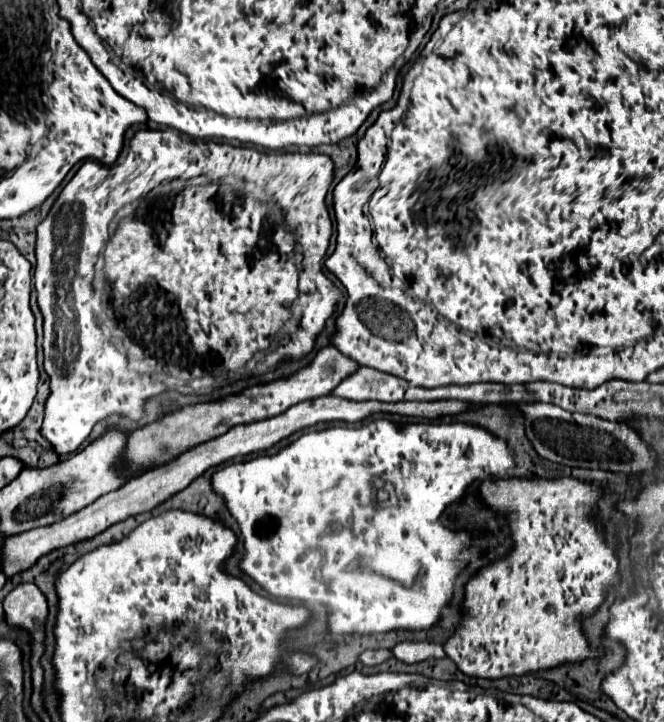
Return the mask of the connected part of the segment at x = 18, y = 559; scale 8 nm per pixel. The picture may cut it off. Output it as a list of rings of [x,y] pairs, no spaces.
[[[320,396],[314,400],[304,400],[300,404],[290,406],[286,412],[282,412],[280,416],[272,416],[266,420],[258,420],[258,422],[250,422],[250,424],[238,424],[232,426],[226,434],[212,438],[208,442],[202,442],[198,446],[194,446],[192,450],[180,454],[178,458],[174,458],[172,462],[152,468],[148,472],[144,472],[138,478],[132,478],[128,484],[124,484],[120,490],[108,492],[106,496],[100,496],[96,502],[92,502],[88,508],[64,518],[62,522],[56,522],[52,526],[44,526],[44,528],[34,528],[28,530],[24,534],[16,534],[4,540],[4,550],[2,550],[2,570],[4,574],[10,578],[26,568],[30,568],[40,556],[56,550],[56,548],[64,548],[68,544],[76,544],[82,542],[84,538],[92,538],[100,532],[104,532],[108,526],[122,522],[130,516],[142,514],[142,512],[150,512],[154,510],[158,504],[162,504],[164,500],[168,500],[170,496],[174,496],[176,492],[184,490],[196,476],[200,476],[202,472],[206,472],[208,468],[220,466],[236,456],[246,456],[252,452],[260,452],[260,450],[268,450],[272,444],[276,444],[278,440],[290,436],[292,432],[298,432],[306,426],[314,426],[318,422],[334,422],[334,420],[342,420],[342,422],[358,422],[366,416],[370,416],[372,412],[398,412],[404,416],[420,416],[420,418],[438,418],[444,414],[458,414],[462,410],[466,410],[470,404],[464,404],[460,400],[434,400],[434,402],[396,402],[396,404],[384,404],[384,402],[352,402],[352,400],[344,400],[344,398],[336,398],[336,396]]]

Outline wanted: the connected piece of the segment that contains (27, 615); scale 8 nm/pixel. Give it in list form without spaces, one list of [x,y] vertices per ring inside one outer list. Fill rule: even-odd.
[[[20,584],[3,600],[6,618],[12,626],[26,628],[32,634],[32,680],[34,688],[40,696],[44,686],[44,670],[42,670],[42,654],[44,654],[44,622],[48,618],[48,602],[42,590],[36,584]]]

